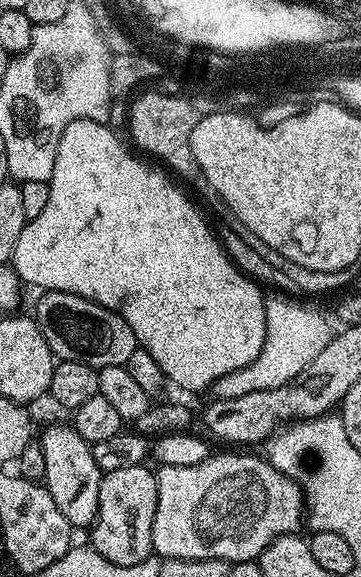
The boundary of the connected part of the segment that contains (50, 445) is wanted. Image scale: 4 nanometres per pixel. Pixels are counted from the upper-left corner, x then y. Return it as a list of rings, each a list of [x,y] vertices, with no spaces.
[[[73,425],[50,426],[40,434],[40,443],[44,454],[44,485],[52,492],[52,500],[56,500],[56,508],[64,512],[71,527],[89,528],[98,519],[100,504],[100,484],[102,469],[96,464],[91,443],[86,442]]]

